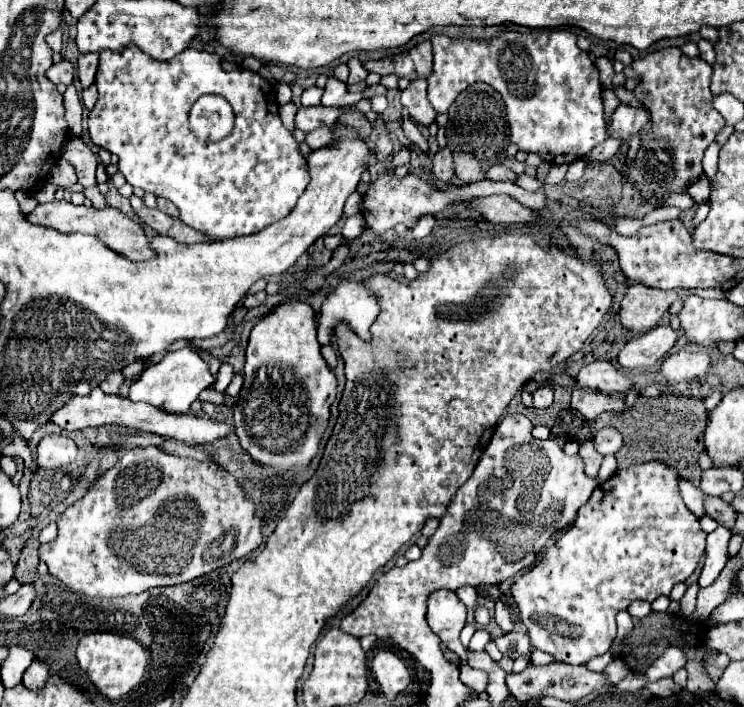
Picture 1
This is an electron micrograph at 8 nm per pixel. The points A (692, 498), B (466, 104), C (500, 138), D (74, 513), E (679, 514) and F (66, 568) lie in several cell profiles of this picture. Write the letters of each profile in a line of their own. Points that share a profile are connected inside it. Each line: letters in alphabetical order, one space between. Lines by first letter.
A
B C
D F
E

